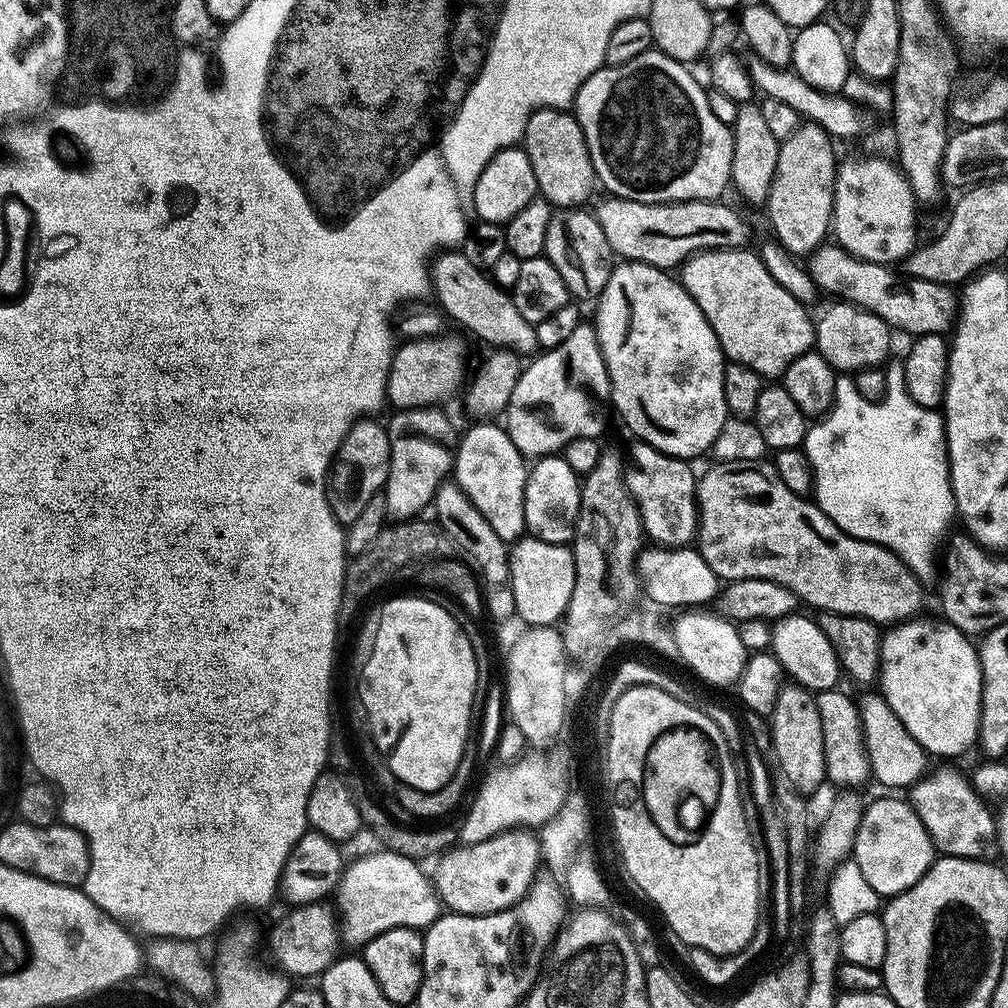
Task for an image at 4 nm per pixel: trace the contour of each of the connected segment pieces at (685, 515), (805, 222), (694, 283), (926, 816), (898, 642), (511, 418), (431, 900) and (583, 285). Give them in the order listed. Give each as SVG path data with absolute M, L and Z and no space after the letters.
M636 442L633 445L626 452L624 481L638 506L647 537L661 548L691 545L700 526L700 511L696 509L698 476L692 473L693 465L677 456L662 454L662 450L654 450L649 444Z
M811 122L801 123L800 128L794 130L794 134L788 140L780 141L778 166L774 182L770 186L766 209L768 208L768 224L773 232L771 235L793 258L807 257L825 243L829 235L832 226L833 182L838 163L838 155L836 156L835 150L832 149L832 144L833 137L829 136L826 130L822 130L822 126Z
M742 247L715 248L709 252L693 252L683 264L679 265L678 279L680 285L690 294L690 298L694 298L694 302L698 302L698 310L702 310L702 314L706 314L706 322L710 322L714 334L718 334L718 342L722 346L725 357L731 363L750 366L750 370L754 370L759 376L765 378L780 378L783 377L785 370L790 366L790 362L794 362L794 358L813 351L816 343L816 325L813 317L808 317L809 309L801 304L800 301L796 300L794 294L790 294L787 290L782 290L782 286L778 286L778 282L774 282L774 278L770 278L770 270L766 270L766 266L760 260L759 255L755 251L748 251L749 249L747 247Z
M940 768L929 771L928 775L913 784L910 789L910 803L922 826L930 834L932 844L935 846L937 853L946 856L957 856L967 860L989 860L993 859L994 854L998 852L998 820L991 812L989 801L983 796L976 793L975 786L972 785L971 779L967 775L963 776L956 768Z
M913 618L893 624L880 638L880 679L878 692L898 714L902 726L914 734L925 752L936 756L960 756L977 743L982 710L982 670L977 645L962 630L943 618Z
M581 322L574 334L562 342L562 346L541 351L525 363L518 378L518 386L514 386L514 394L510 394L508 409L502 414L502 424L514 446L518 446L526 458L560 454L567 444L578 438L595 440L603 437L604 427L608 424L608 412L610 416L611 399L612 387L602 350L598 346L598 334L591 323Z
M387 850L357 855L354 860L340 875L340 884L334 893L340 935L345 945L369 944L378 934L395 928L423 930L442 915L440 896L429 873L423 872L417 861Z
M580 206L553 211L550 226L546 229L544 255L550 262L554 262L558 274L562 274L562 282L566 282L569 293L577 301L592 302L599 298L610 278L614 257L610 250L610 242L606 242L606 234L602 234L602 226L597 222L595 215L591 211L584 211L588 210Z

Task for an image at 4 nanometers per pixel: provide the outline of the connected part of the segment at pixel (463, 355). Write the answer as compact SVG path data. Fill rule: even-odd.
M441 334L412 338L397 347L392 354L388 371L388 399L393 409L431 408L443 405L456 391L466 384L468 348L456 336Z

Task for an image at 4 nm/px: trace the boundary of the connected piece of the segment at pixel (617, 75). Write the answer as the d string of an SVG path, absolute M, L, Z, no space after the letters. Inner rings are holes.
M649 50L638 54L638 58L630 58L622 66L605 66L599 68L578 90L574 101L574 115L578 126L582 126L582 134L586 138L586 146L590 150L590 162L596 171L597 181L605 188L605 193L613 196L621 196L634 202L646 202L647 204L673 204L674 202L686 202L687 200L720 200L724 191L729 191L732 179L732 159L734 158L734 142L732 130L724 124L710 110L708 92L698 81L692 77L693 69L687 64L670 58L666 54L655 50Z

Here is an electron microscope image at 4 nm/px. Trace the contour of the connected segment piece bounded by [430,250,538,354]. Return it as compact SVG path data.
M441 251L431 261L430 275L431 295L436 295L435 303L447 319L449 316L450 319L457 320L466 331L473 332L478 339L485 340L492 348L508 348L521 354L537 351L535 324L522 318L511 295L505 289L499 288L487 271L474 266L474 262L470 262L470 258L466 258L463 251Z

